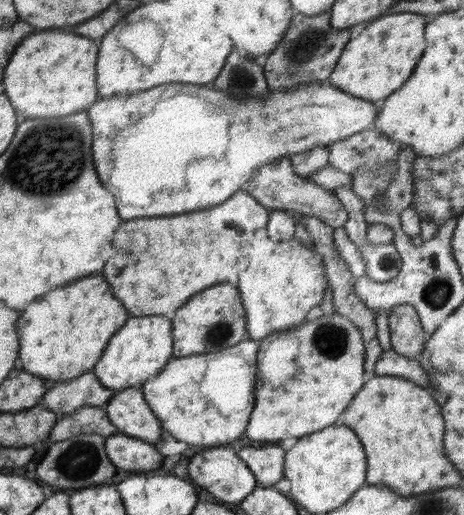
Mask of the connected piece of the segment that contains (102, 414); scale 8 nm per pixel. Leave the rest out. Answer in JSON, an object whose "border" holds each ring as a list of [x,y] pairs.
{"border":[[[85,405],[75,412],[60,416],[49,439],[59,443],[84,434],[108,437],[119,432],[117,426],[111,422],[106,408]]]}

